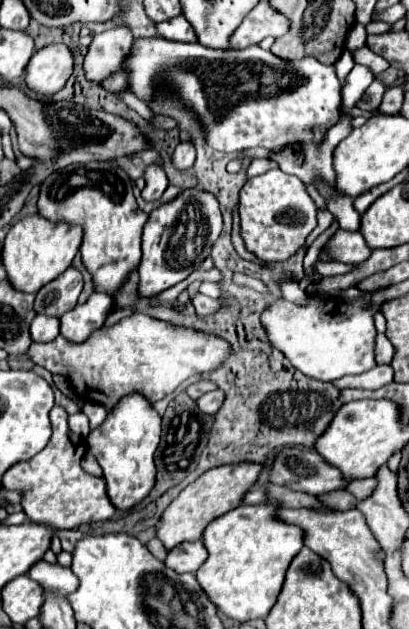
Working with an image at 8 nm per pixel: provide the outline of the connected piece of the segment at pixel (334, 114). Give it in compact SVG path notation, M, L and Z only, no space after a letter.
M137 38L131 46L131 52L127 56L127 62L123 62L123 70L127 72L127 88L139 98L143 100L145 104L149 104L159 90L167 92L167 94L173 94L189 112L193 112L193 116L197 118L199 126L201 126L201 132L203 132L203 138L205 142L219 150L219 152L225 152L225 154L231 154L231 152L243 152L247 148L255 148L255 146L263 146L267 150L281 150L281 148L287 148L287 146L297 146L297 144L321 144L327 130L337 124L339 116L341 116L341 82L337 78L337 72L333 66L325 66L321 64L317 58L297 58L297 60L283 60L279 58L277 54L271 54L271 50L263 50L259 44L253 44L249 48L243 48L243 50L211 50L207 46L201 46L201 44L183 44L183 42L171 42L171 40L165 40L165 38Z

